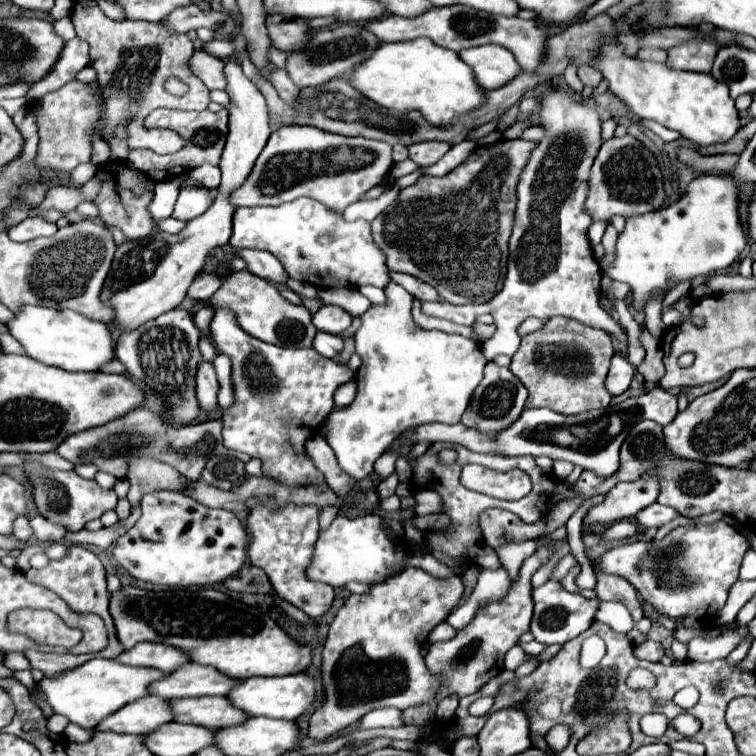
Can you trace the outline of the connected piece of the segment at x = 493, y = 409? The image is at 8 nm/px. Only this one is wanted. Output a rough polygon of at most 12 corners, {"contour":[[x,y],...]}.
{"contour":[[493,361],[461,423],[497,433],[521,415],[527,389]]}

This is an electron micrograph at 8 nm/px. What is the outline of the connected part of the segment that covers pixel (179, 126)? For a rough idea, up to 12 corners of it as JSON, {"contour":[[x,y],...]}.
{"contour":[[155,109],[145,129],[185,139],[171,155],[131,149],[129,161],[155,183],[219,163],[227,109]]}

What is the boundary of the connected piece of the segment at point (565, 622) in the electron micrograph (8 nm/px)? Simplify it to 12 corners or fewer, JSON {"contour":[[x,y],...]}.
{"contour":[[557,581],[533,589],[531,635],[567,643],[593,623],[599,599]]}

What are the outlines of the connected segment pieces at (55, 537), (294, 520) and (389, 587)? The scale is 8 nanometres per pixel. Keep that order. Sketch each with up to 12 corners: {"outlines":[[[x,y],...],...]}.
{"outlines":[[[45,517],[29,519],[39,541],[63,541],[67,529]],[[313,505],[253,507],[247,555],[275,593],[323,617],[333,587],[305,577]],[[407,567],[351,595],[323,645],[325,741],[379,707],[431,703],[421,645],[458,575]]]}

